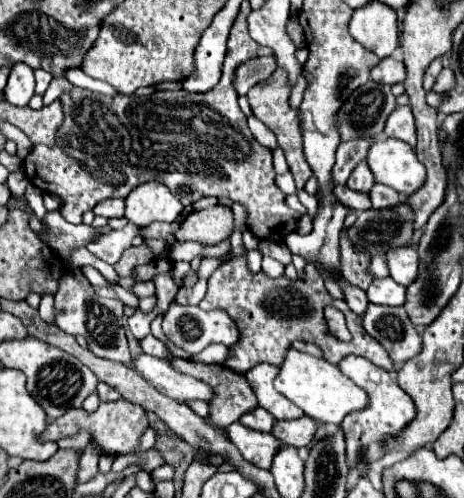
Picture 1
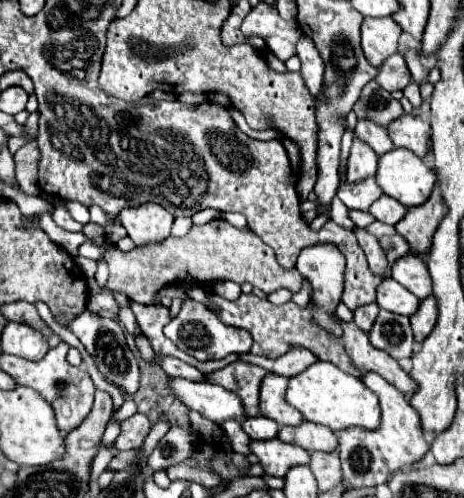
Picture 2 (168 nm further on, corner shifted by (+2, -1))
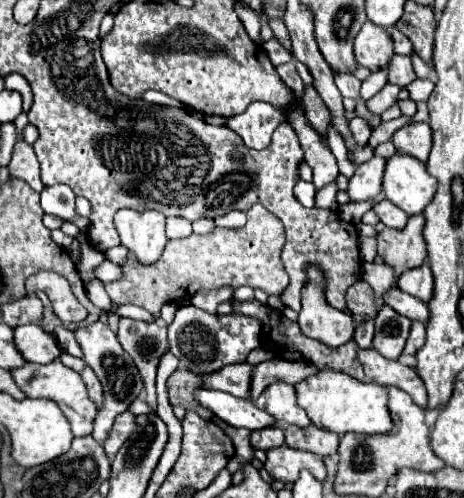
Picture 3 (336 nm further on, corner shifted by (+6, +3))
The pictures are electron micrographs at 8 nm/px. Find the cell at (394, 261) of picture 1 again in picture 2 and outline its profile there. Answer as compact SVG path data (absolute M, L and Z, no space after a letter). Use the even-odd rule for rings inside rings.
M409 252L403 258L399 258L393 264L391 276L409 292L413 292L419 300L425 300L431 294L431 276L429 276L427 264L415 252Z

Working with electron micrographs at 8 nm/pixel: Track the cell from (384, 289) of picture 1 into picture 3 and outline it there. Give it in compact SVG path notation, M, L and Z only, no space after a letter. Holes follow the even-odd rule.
M393 286L389 288L385 294L383 294L383 300L387 306L391 306L395 312L407 316L409 320L421 320L421 322L427 322L429 318L429 310L427 310L427 304L417 300L415 296L409 296L407 292L403 292L401 288Z

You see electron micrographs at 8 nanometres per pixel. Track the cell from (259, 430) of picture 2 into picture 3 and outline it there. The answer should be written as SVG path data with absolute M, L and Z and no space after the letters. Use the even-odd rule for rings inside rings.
M267 426L261 430L253 430L251 432L251 446L259 448L259 450L269 450L275 446L285 444L283 440L283 430L277 426Z

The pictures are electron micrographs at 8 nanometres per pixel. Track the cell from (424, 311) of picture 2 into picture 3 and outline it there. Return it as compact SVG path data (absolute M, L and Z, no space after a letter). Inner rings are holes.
M413 320L413 326L411 326L411 334L407 338L407 344L405 344L405 354L415 354L421 346L425 344L425 324L419 322L419 320Z

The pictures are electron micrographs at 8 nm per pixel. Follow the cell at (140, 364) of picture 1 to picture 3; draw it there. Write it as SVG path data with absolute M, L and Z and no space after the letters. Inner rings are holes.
M197 388L195 400L207 410L211 410L217 418L221 418L223 422L235 428L257 430L257 428L275 424L273 416L269 416L267 412L261 412L249 398L237 398L221 390Z

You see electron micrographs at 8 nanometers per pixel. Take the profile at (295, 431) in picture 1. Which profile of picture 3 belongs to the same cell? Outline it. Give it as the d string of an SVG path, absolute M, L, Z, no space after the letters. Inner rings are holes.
M313 424L307 428L287 426L285 428L285 444L291 448L319 454L319 456L331 456L337 452L339 436L329 432L329 430L321 430Z

